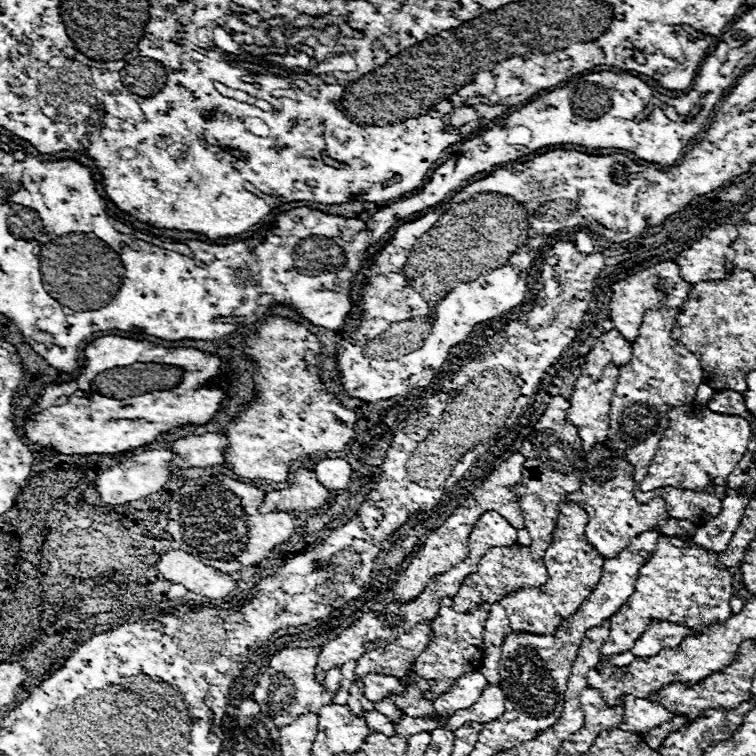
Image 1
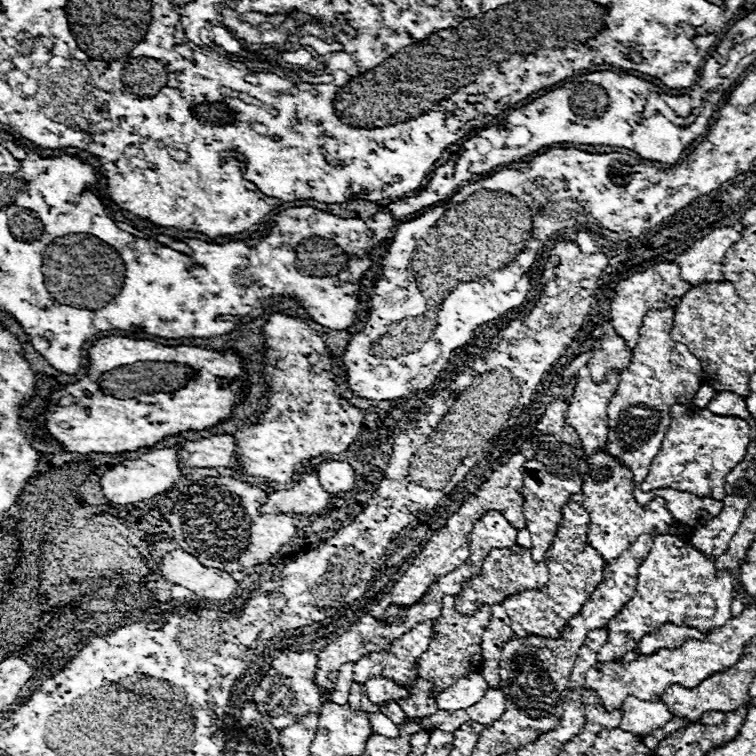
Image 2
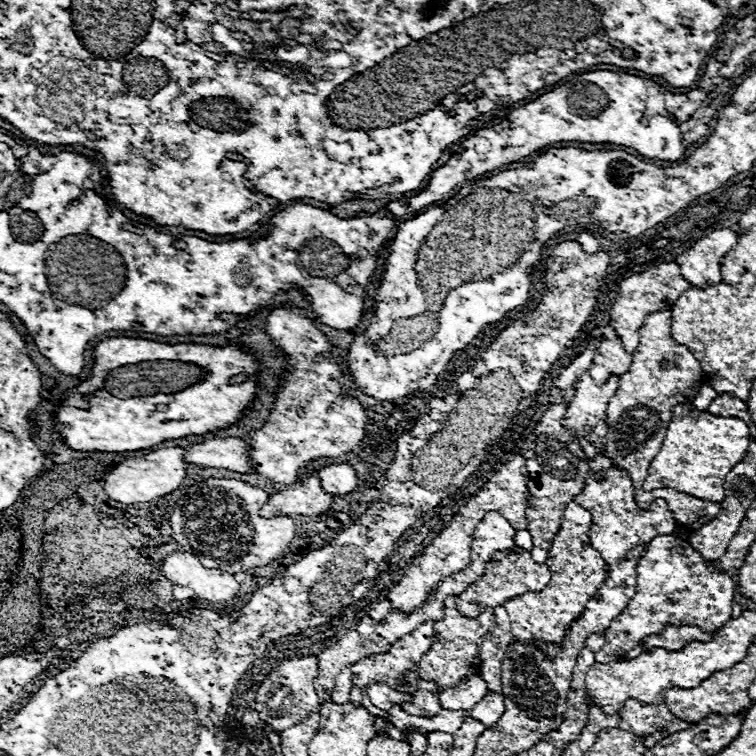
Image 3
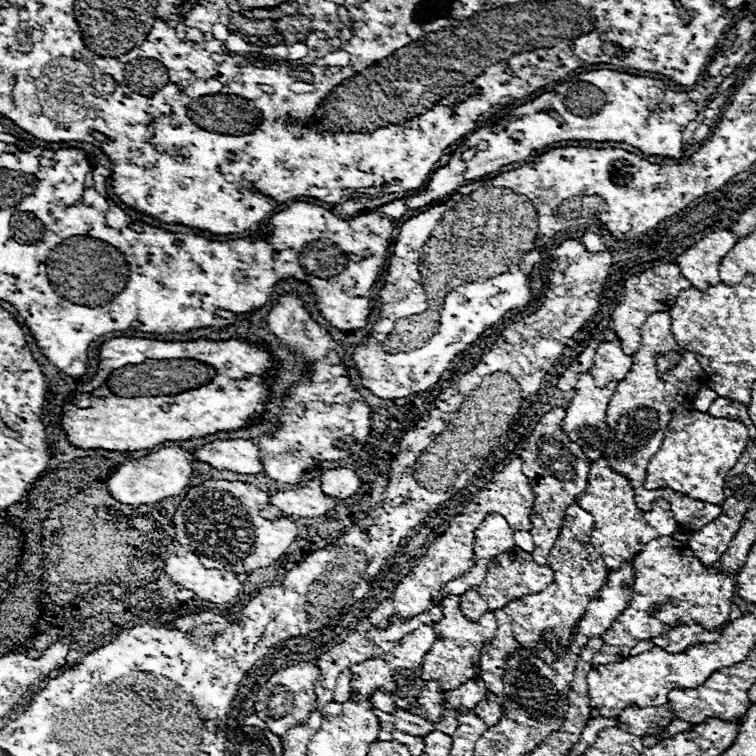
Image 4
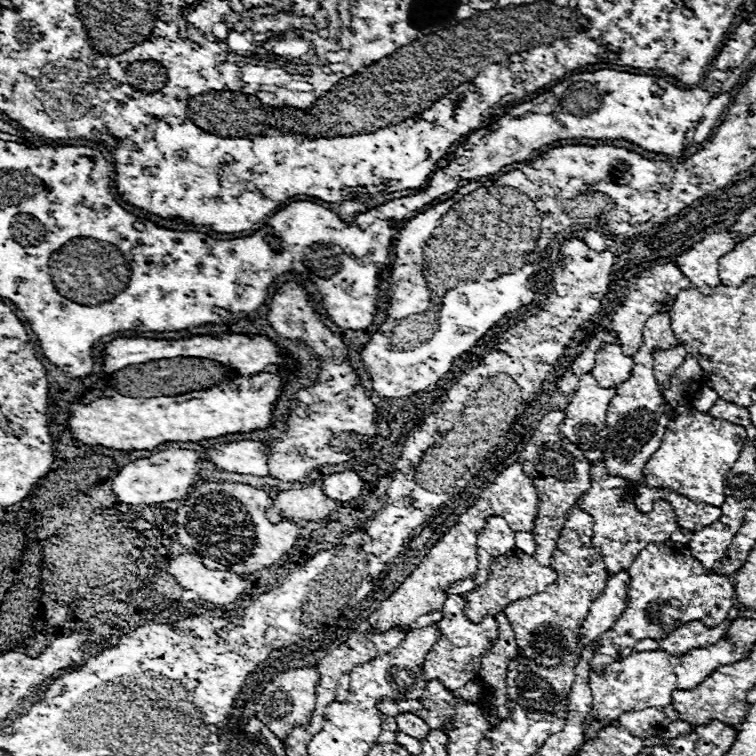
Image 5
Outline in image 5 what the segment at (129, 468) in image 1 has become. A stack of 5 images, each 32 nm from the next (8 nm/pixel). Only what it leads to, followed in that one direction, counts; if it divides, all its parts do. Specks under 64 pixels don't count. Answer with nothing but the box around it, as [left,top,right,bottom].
[112,448,202,504]

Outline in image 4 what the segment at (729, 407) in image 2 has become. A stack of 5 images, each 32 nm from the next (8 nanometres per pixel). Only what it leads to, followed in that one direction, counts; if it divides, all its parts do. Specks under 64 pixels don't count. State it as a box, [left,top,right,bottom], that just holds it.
[708,398,748,416]

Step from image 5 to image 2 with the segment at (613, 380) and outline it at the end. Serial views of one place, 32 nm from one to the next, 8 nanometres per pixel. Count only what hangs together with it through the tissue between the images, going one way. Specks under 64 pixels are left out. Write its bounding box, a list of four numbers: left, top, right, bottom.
[588,332,632,382]

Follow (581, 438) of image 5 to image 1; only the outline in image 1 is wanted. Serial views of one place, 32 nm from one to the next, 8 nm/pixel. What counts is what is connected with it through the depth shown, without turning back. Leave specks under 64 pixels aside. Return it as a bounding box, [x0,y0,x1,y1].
[568,365,618,452]

